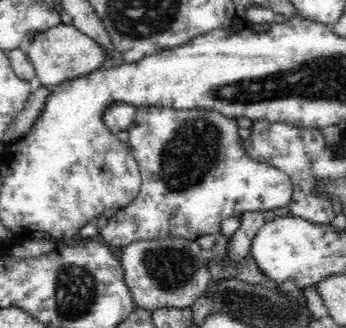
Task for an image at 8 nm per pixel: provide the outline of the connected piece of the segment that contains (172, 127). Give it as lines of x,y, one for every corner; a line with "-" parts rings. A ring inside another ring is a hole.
138,107
134,122
127,130
130,134
127,145
139,164
141,189
130,204
108,218
107,224
99,230
104,242
109,242
112,246
125,247
131,242
162,238
163,235
187,239
197,239
204,234
216,236
225,218
286,206
294,190
290,177
278,167
250,157
245,149
244,140
238,136
238,130
240,128
234,117
202,107

